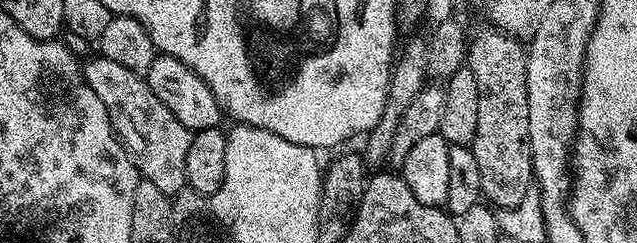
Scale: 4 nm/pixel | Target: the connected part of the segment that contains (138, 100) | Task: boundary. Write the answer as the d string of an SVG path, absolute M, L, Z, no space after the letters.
M93 55L88 62L83 62L82 68L90 91L102 99L110 115L110 123L139 169L141 178L169 195L185 189L188 184L186 151L190 151L193 130L182 127L182 123L178 123L174 114L158 100L158 95L150 91L147 80L130 71L130 67L122 67L122 63L114 63L114 59Z

